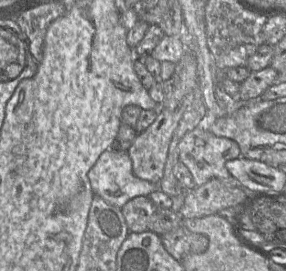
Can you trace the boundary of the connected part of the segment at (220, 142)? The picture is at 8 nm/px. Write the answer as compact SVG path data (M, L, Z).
M206 108L203 120L179 141L179 161L189 169L195 186L201 186L211 179L238 184L225 164L241 157L239 146L234 140L209 132L207 122L209 116Z

